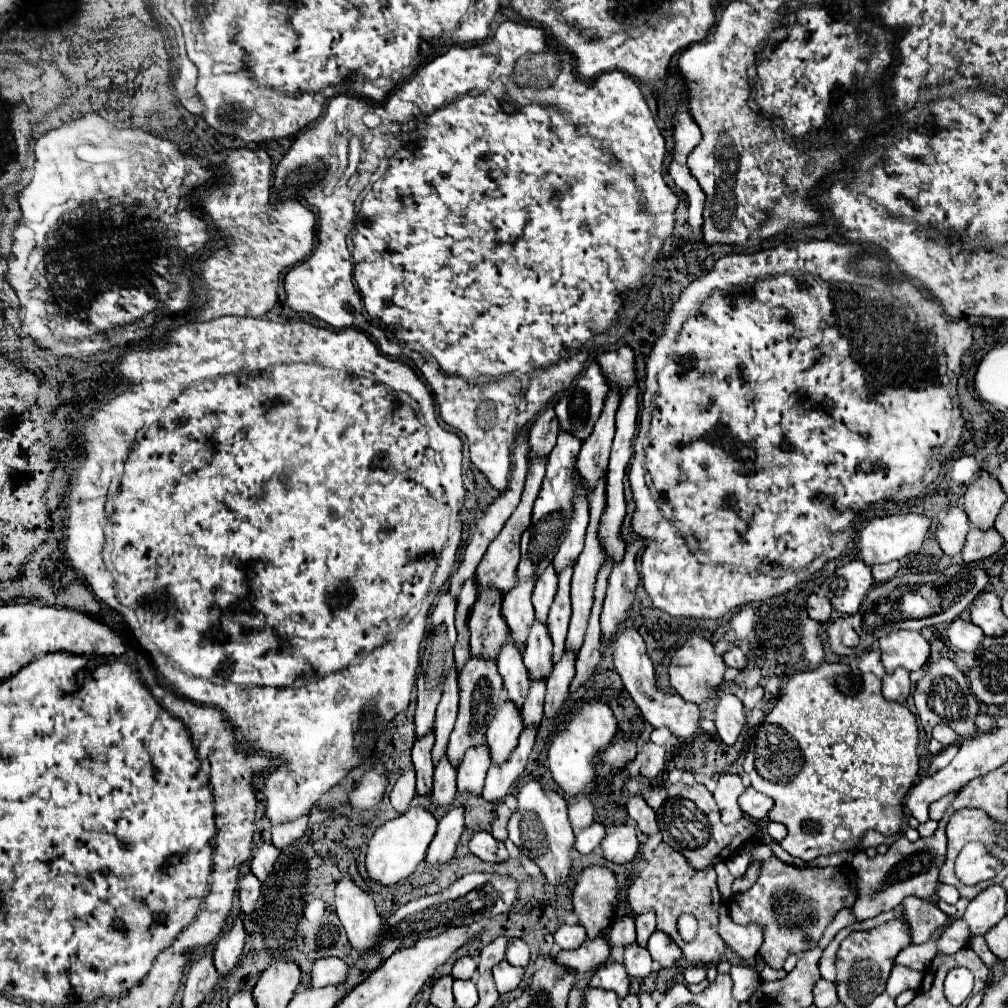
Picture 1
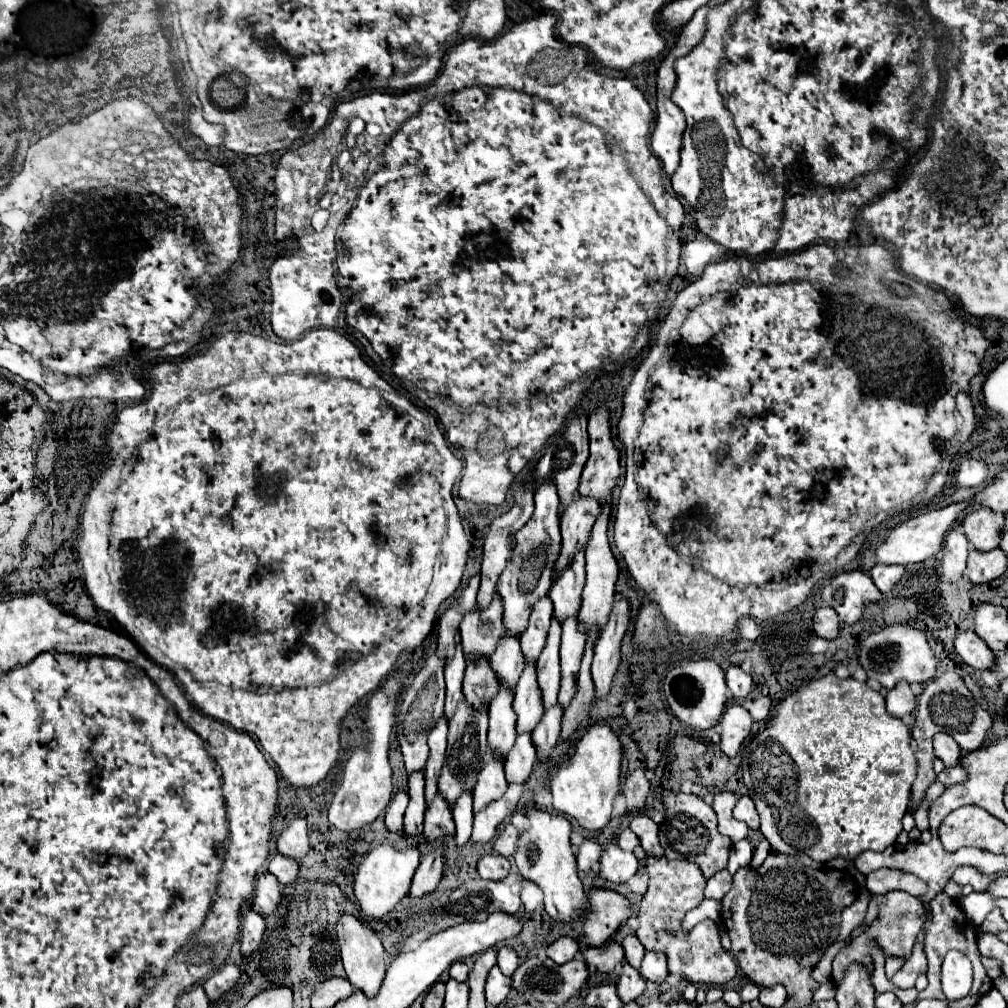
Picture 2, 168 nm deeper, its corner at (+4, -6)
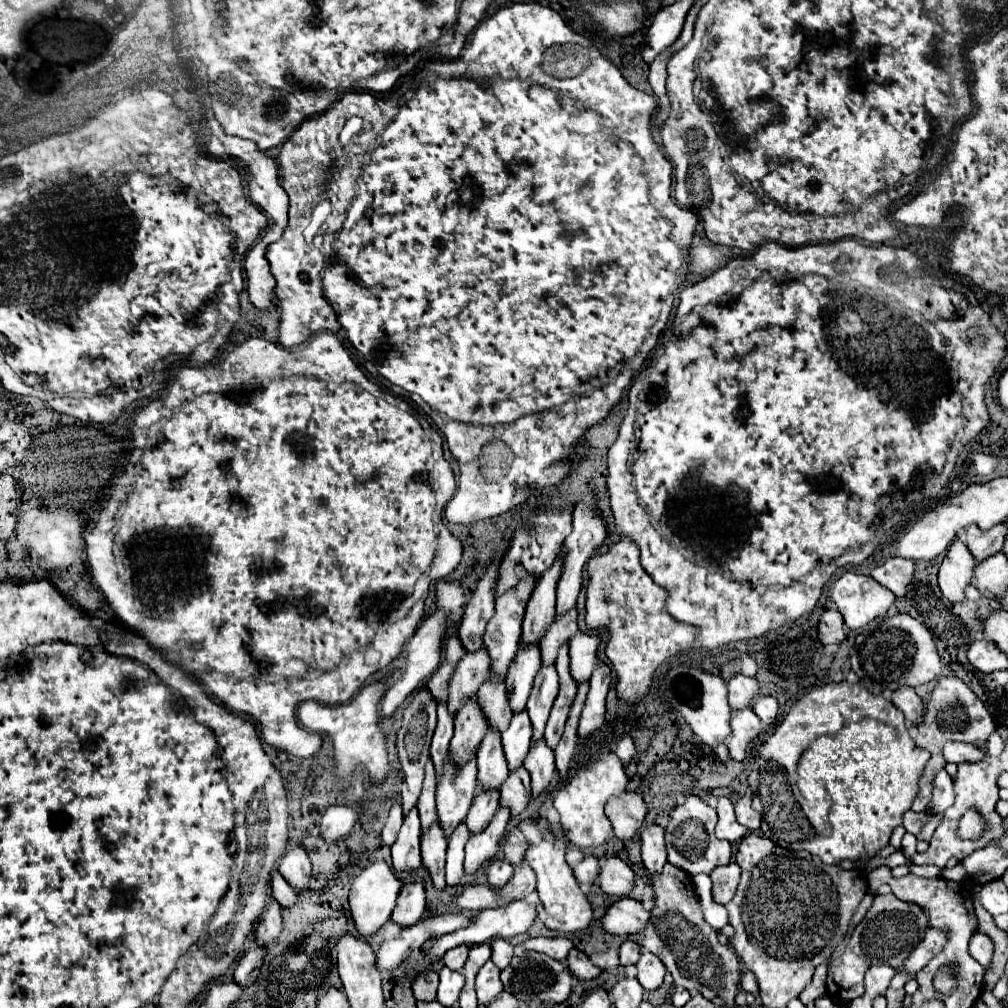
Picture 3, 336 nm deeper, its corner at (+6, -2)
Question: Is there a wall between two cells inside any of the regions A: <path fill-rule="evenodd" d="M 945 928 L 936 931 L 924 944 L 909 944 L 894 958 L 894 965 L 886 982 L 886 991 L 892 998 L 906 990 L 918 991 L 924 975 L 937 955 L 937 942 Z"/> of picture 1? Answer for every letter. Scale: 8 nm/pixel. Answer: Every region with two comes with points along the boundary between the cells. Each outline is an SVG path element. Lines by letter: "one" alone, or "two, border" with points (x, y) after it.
A: two, border (894, 964), (906, 965), (924, 974)

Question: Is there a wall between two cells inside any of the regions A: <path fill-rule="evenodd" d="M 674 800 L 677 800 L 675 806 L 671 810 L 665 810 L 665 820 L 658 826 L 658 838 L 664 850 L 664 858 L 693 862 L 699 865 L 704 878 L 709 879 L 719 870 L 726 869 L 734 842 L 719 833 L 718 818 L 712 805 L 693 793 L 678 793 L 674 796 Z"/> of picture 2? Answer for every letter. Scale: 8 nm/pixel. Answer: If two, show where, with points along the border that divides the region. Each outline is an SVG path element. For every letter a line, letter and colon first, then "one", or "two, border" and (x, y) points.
A: one

